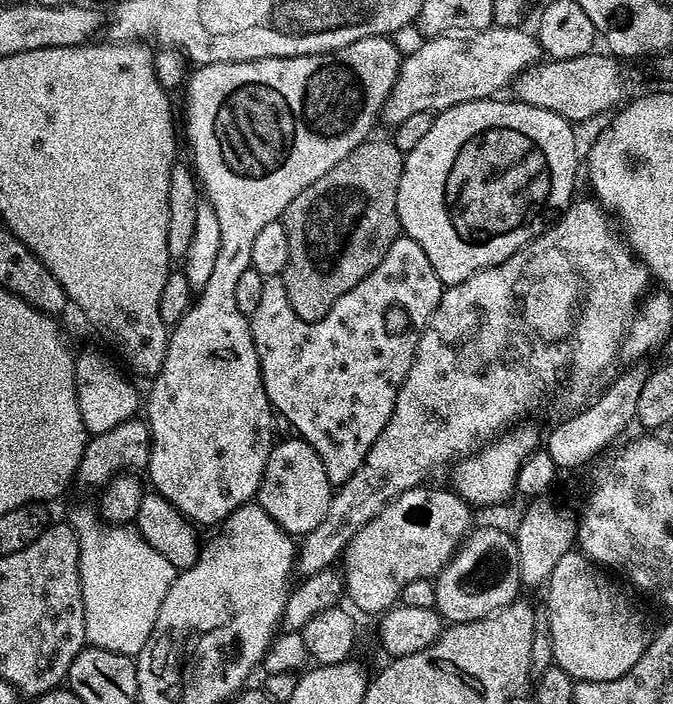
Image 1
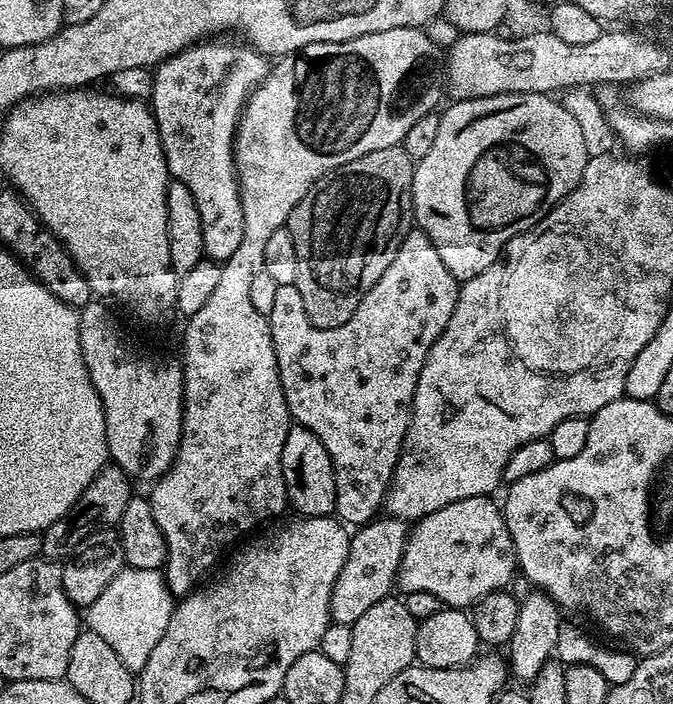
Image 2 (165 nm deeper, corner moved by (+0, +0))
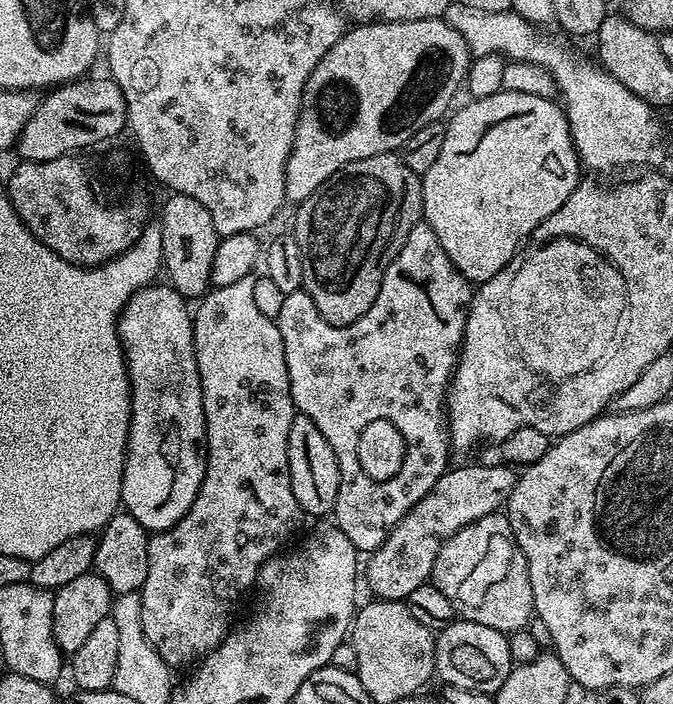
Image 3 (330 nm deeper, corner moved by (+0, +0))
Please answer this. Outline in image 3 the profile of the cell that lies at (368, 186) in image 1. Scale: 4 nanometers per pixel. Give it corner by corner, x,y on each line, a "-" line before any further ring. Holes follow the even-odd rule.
396,152
374,154
370,158
362,158
342,166
314,194
299,201
296,212
296,229
294,235
298,246
302,246
302,278
303,291
314,298
314,306
318,306
318,314
326,318
334,326
342,327
352,324
370,306
374,306
374,298
378,298
378,290
382,286
382,278
394,262
398,250
406,242
410,230
421,223
424,215
424,186
421,173
410,170
404,159

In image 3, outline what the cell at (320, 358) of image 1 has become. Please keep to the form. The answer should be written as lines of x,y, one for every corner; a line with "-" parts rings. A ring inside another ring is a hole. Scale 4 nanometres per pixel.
421,222
414,226
414,230
410,230
402,250
398,250
394,262
390,262
382,278
378,298
374,298
374,306
370,306
370,310
366,310
366,314
362,314
362,318
358,318
352,324
344,324
339,328
326,322
326,318
318,314
318,306
314,306
314,298
310,298
310,294
303,290
285,292
282,298
282,310
276,316
275,321
278,334
282,334
282,346
286,350
286,370
290,378
292,401
299,415
310,418
310,422
314,422
314,426
322,430
322,438
330,442
330,450
334,450
338,458
340,485
334,509
334,517
336,516
334,524
353,543
357,553
371,554
376,548
382,546
396,524
402,522
403,516
432,489
444,472
450,468
446,397
448,382
452,378
452,372
456,369
456,361
460,359
460,344
464,340
468,305
472,303
473,291
473,285
457,270
454,262
450,262
446,250
442,250
442,242
438,242
438,234
434,234
434,230
427,222

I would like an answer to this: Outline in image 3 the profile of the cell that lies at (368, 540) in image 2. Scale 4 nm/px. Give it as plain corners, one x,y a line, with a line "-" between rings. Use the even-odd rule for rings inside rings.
479,462
458,468
454,466
445,471
432,489
403,516
402,522
396,524
386,542
369,555
366,576
373,591
372,594
381,600
406,600
415,587
427,583
432,575
434,562
437,560
438,550
443,541
448,540
466,525
481,520
492,512
499,511
507,503
510,493
513,492
517,475
517,469
513,465
481,464

